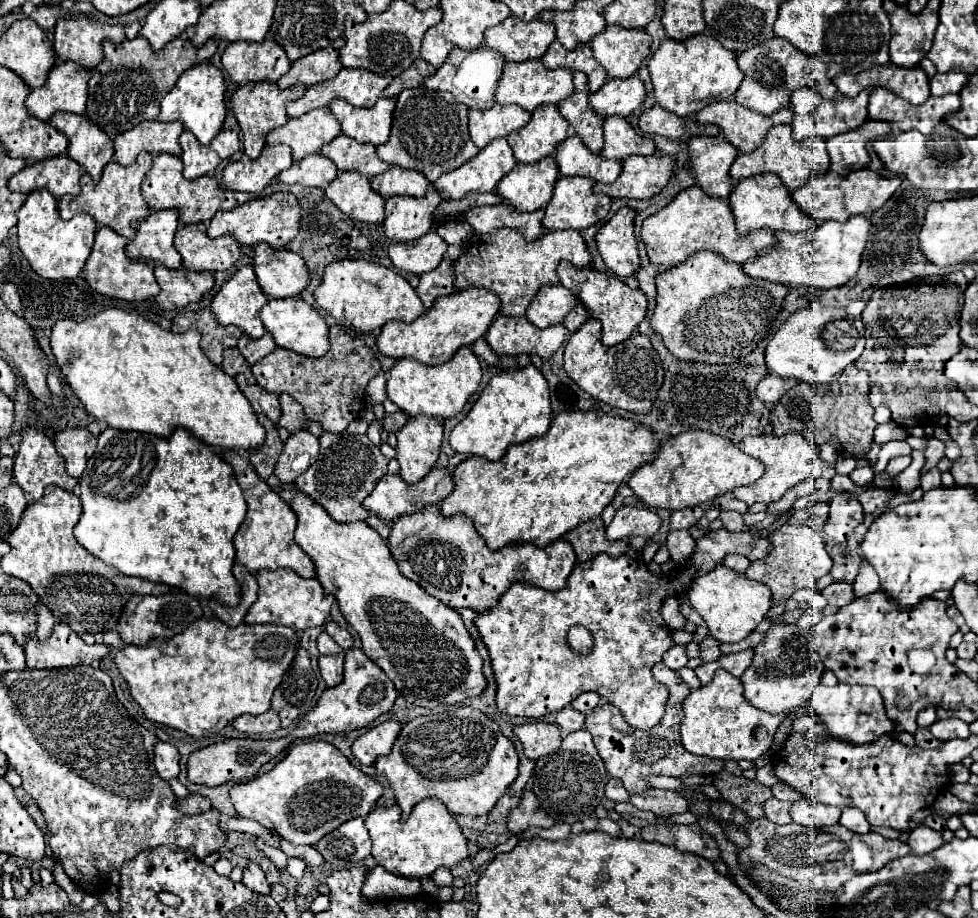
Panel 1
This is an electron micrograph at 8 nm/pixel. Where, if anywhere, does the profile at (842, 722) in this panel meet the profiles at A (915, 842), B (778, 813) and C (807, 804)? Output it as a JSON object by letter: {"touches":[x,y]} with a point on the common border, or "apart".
{"A":"apart","B":"apart","C":"apart"}

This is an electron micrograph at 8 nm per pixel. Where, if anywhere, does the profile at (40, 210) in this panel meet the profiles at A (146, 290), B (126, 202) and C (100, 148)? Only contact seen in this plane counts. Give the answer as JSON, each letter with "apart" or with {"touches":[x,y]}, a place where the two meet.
{"A":{"touches":[90,250]},"B":{"touches":[75,215]},"C":"apart"}

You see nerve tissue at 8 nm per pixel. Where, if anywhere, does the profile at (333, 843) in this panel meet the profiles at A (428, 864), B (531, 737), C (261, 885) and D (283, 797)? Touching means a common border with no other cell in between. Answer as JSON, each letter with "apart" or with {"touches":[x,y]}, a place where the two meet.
{"A":{"touches":[368,835]},"B":"apart","C":"apart","D":{"touches":[337,827]}}

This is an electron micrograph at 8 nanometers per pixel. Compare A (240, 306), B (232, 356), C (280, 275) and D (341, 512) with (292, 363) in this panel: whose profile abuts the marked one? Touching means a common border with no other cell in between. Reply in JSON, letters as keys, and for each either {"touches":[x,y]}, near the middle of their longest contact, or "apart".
{"A":"apart","B":{"touches":[253,375]},"C":"apart","D":{"touches":[334,431]}}

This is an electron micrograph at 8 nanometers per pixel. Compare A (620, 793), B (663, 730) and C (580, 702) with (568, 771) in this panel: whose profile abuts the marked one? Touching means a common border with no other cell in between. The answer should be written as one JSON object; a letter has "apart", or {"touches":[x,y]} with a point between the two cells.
{"A":{"touches":[604,787]},"B":{"touches":[598,751]},"C":"apart"}

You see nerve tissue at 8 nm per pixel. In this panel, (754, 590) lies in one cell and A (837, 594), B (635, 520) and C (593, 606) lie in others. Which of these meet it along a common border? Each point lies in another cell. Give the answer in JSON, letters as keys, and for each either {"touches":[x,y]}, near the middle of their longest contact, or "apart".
{"A":"apart","B":"apart","C":{"touches":[698,576]}}

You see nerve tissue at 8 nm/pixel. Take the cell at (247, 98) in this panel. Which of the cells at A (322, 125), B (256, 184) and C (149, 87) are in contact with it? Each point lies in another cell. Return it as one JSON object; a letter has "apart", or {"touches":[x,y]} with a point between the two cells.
{"A":{"touches":[274,128]},"B":{"touches":[255,157]},"C":"apart"}

